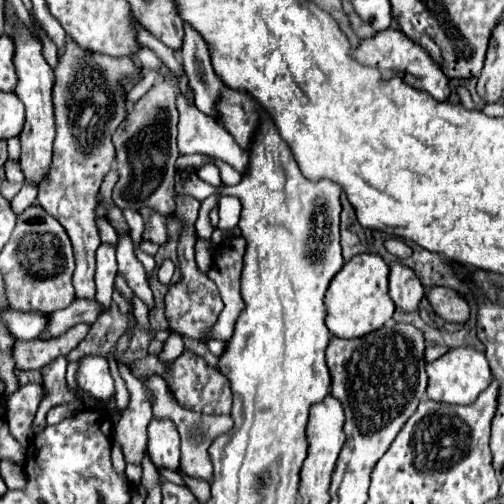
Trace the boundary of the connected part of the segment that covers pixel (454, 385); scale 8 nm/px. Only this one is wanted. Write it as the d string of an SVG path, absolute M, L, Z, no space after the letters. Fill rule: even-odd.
M452 348L438 360L426 364L428 374L428 398L444 404L472 404L480 392L490 386L490 368L484 352L474 348Z

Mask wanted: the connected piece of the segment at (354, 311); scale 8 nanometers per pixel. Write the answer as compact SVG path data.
M378 254L354 256L342 266L342 270L332 278L328 286L324 304L328 304L326 324L334 336L358 338L372 330L378 330L394 314L394 304L388 296L388 268Z

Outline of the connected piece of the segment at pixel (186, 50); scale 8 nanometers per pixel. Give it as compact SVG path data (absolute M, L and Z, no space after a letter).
M184 24L184 44L182 44L182 64L188 76L188 82L194 90L194 104L200 112L216 116L214 102L218 100L224 84L220 84L220 76L212 72L212 60L208 56L208 44L200 38L190 24Z

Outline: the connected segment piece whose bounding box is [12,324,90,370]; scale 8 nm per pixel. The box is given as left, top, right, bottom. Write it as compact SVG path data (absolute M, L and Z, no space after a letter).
M76 324L64 336L52 340L32 340L32 342L14 342L12 358L20 370L38 370L50 364L58 356L66 356L78 342L88 334L90 324Z

